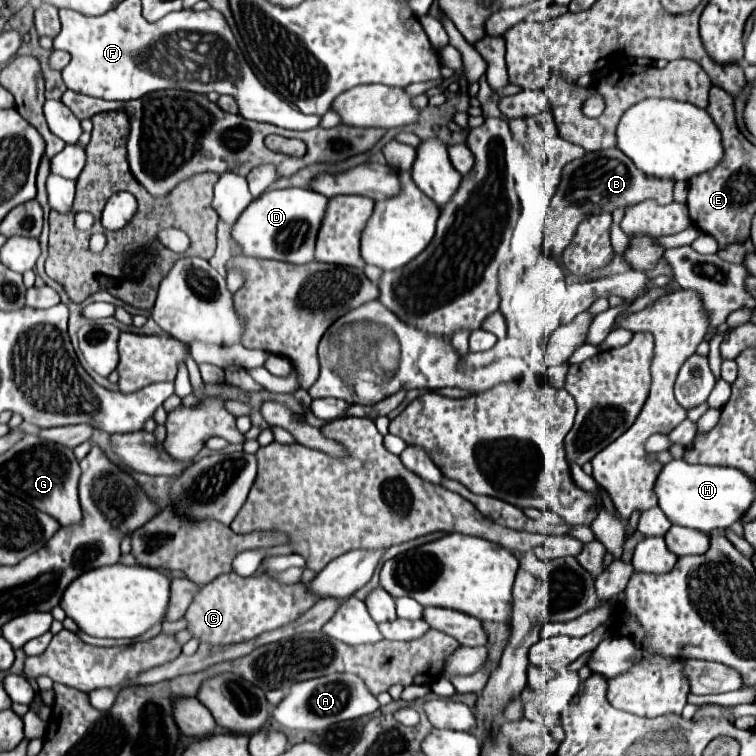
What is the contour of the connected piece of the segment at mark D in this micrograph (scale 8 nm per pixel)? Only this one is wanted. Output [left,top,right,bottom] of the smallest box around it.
[231,187,327,265]

